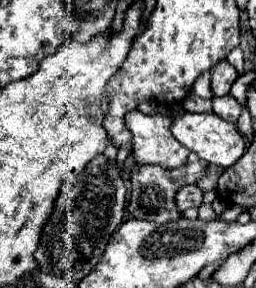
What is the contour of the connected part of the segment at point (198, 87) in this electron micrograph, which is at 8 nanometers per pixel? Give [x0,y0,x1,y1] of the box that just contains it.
[191,72,213,98]

